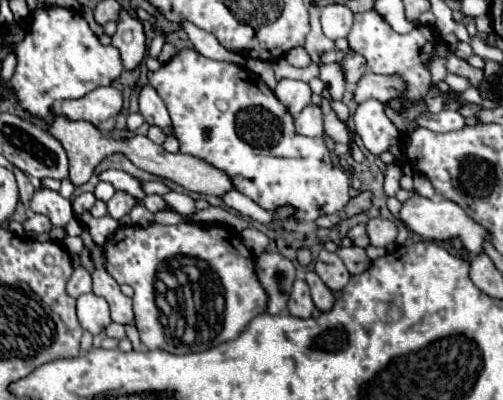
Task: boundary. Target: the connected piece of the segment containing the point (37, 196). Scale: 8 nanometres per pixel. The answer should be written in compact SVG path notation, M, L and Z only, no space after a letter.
M38 188L30 200L30 210L36 214L44 214L52 222L50 238L62 240L66 236L66 224L74 218L70 208L70 200L62 198L58 192L48 188Z

